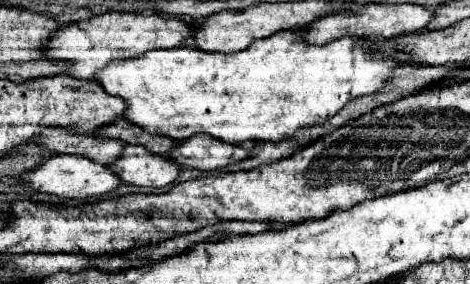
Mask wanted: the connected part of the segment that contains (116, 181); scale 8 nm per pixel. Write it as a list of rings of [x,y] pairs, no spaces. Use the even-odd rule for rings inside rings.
[[[53,156],[43,166],[23,174],[19,180],[27,182],[33,190],[41,190],[47,194],[67,196],[67,198],[87,198],[87,196],[101,196],[113,192],[121,186],[121,178],[105,164],[93,162],[85,156]]]

